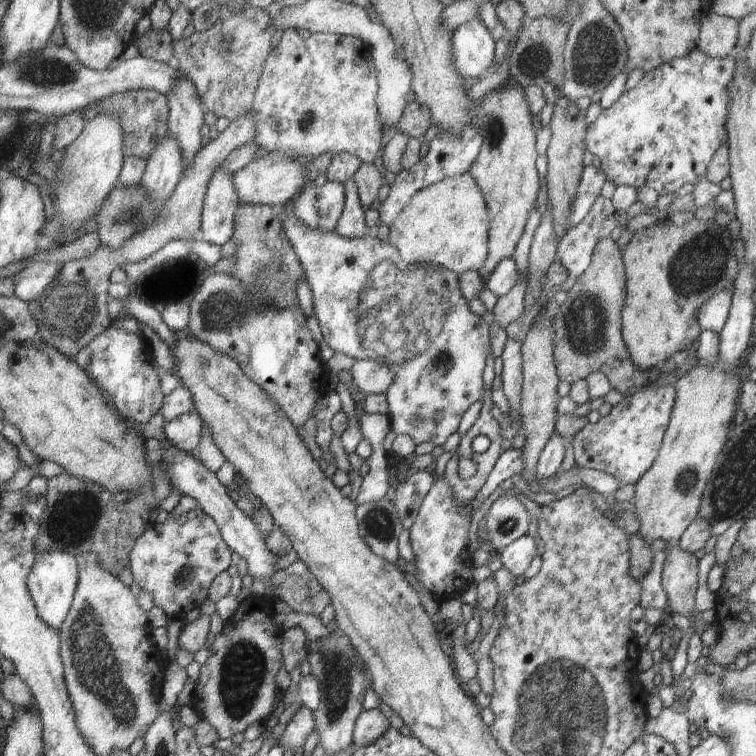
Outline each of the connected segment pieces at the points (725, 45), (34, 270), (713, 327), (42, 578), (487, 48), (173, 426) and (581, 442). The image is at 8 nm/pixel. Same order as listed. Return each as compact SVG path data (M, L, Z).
M708 14L700 22L697 48L714 59L725 59L737 48L739 21L728 16Z
M34 262L12 277L16 297L27 303L36 300L43 290L56 280L63 264L58 262Z
M734 285L726 288L724 292L718 292L716 296L712 296L712 298L708 299L708 302L701 305L698 316L696 316L701 331L719 334L724 328L729 315L733 290Z
M44 550L35 556L34 564L32 564L27 578L27 587L40 620L44 624L48 624L48 628L60 630L60 626L72 606L78 579L78 565L75 556L60 552L60 550L50 550L50 552Z
M478 18L454 29L450 36L454 68L462 78L486 77L494 60L496 41Z
M195 412L182 414L176 420L164 421L164 434L173 447L197 452L202 438L202 419Z
M673 384L653 388L644 387L623 402L612 406L607 416L598 422L588 423L571 440L575 464L610 474L618 480L618 489L625 484L636 484L642 475L654 464L670 422L676 393Z

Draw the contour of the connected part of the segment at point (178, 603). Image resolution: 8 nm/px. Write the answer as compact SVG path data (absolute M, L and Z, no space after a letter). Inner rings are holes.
M198 506L182 514L170 513L163 523L158 523L143 532L131 550L129 567L134 582L142 591L149 592L150 596L153 596L154 604L158 608L162 608L168 617L177 617L184 621L188 612L204 604L214 578L221 572L231 571L232 553L233 550L222 538L216 522Z

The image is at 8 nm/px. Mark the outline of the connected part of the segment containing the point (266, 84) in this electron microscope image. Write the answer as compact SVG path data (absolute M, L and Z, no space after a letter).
M297 31L283 32L280 43L271 49L262 65L262 74L249 110L254 120L254 140L263 152L280 152L298 162L313 161L322 154L350 152L364 164L372 164L382 152L382 126L378 122L378 77L367 46L350 35L312 33L303 39Z

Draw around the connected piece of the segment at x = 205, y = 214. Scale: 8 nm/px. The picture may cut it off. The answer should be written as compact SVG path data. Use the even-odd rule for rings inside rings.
M218 168L204 197L199 239L220 247L226 244L234 234L238 206L232 174Z

